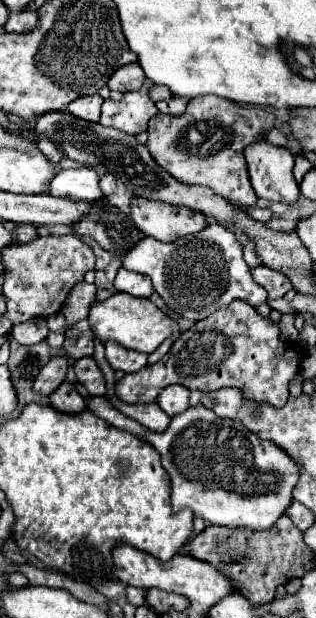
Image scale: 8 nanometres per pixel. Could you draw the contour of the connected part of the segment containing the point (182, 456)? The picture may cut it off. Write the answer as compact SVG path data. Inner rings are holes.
M104 397L86 401L88 409L110 425L144 437L162 455L162 465L172 479L172 509L192 509L204 517L208 525L250 527L256 531L270 529L276 519L292 503L292 489L300 477L298 465L270 441L260 441L244 423L236 419L220 419L212 411L190 407L172 417L166 431L154 433L138 421L116 411Z

